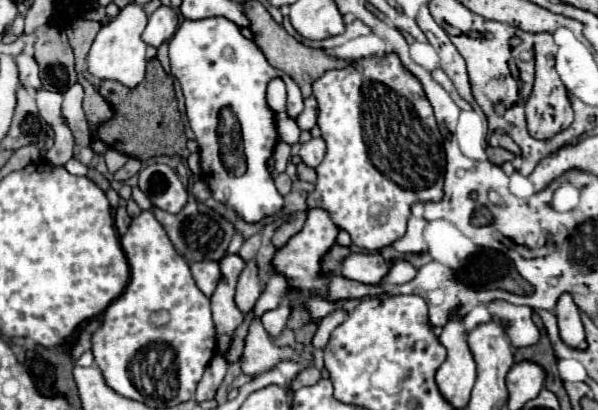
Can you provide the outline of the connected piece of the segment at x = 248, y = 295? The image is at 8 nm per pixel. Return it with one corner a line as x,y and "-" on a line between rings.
250,260
246,262
246,268
242,270
240,274
240,280
238,280
238,286
236,286
236,306
242,314
248,314
252,312
256,300
260,298
260,280
258,280
258,268
256,268
256,262

